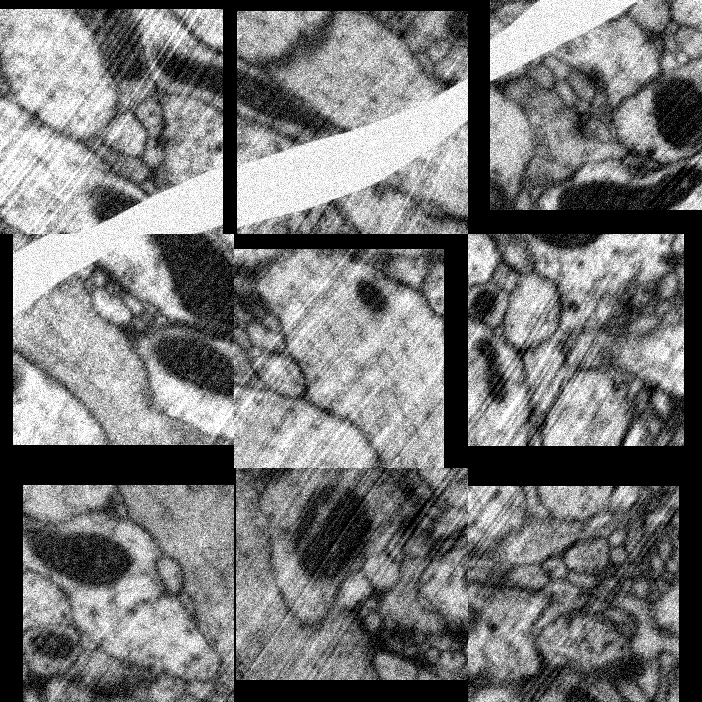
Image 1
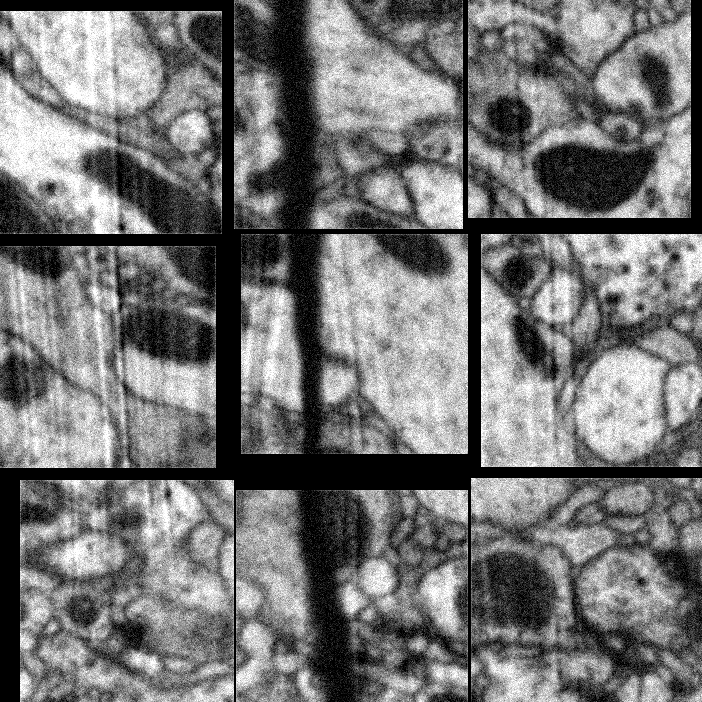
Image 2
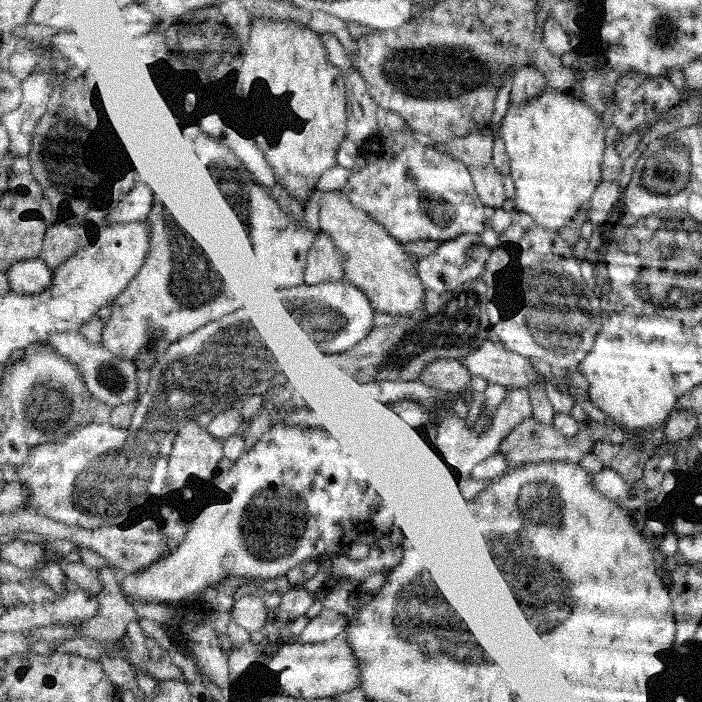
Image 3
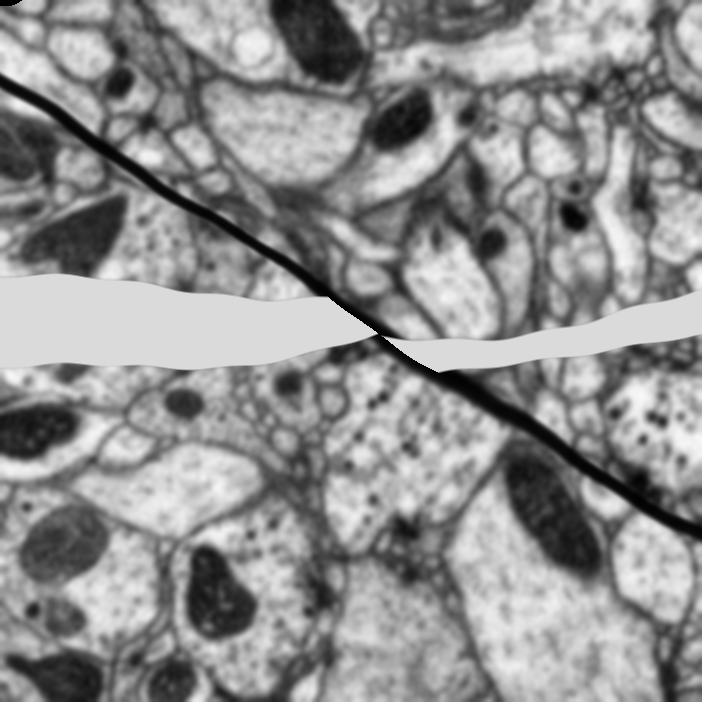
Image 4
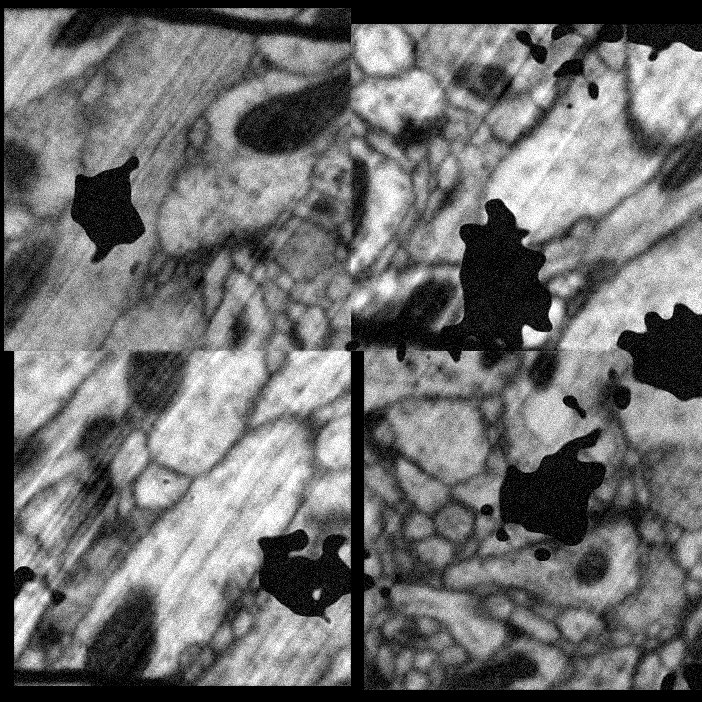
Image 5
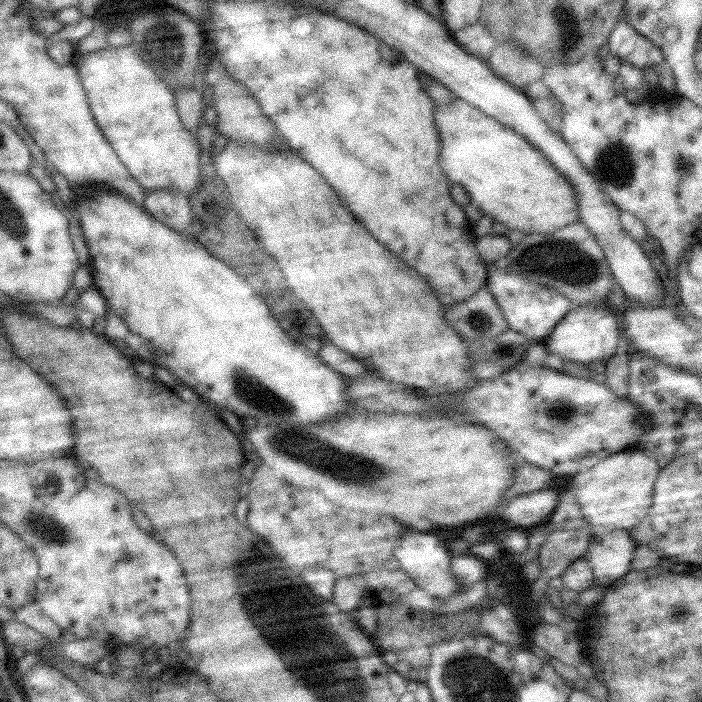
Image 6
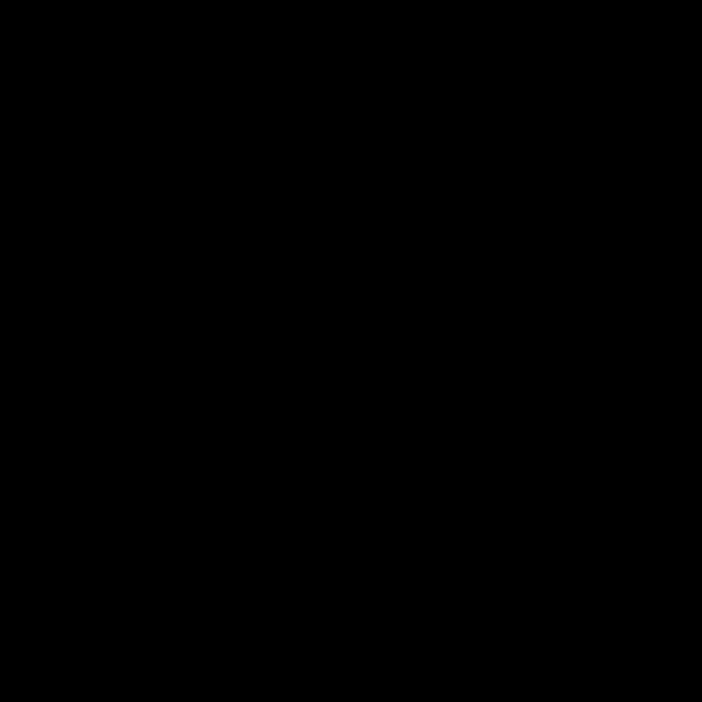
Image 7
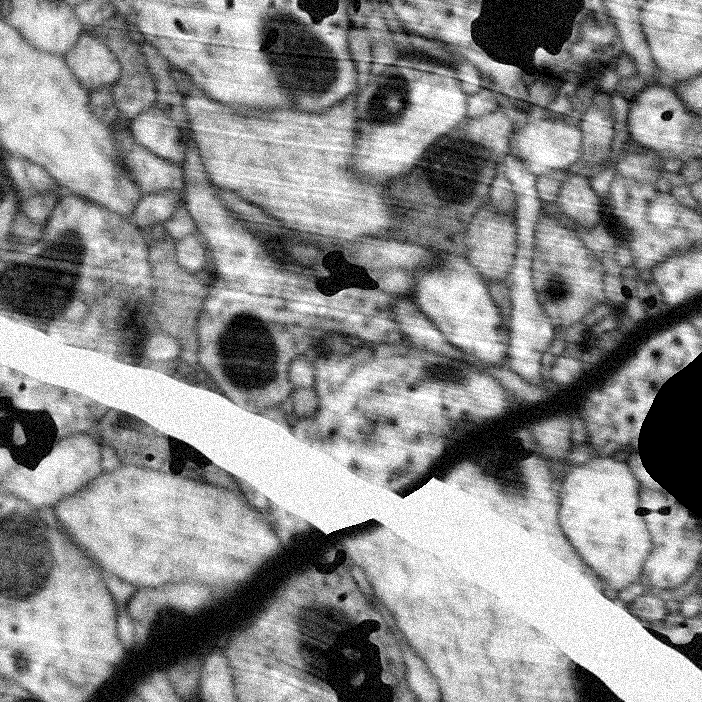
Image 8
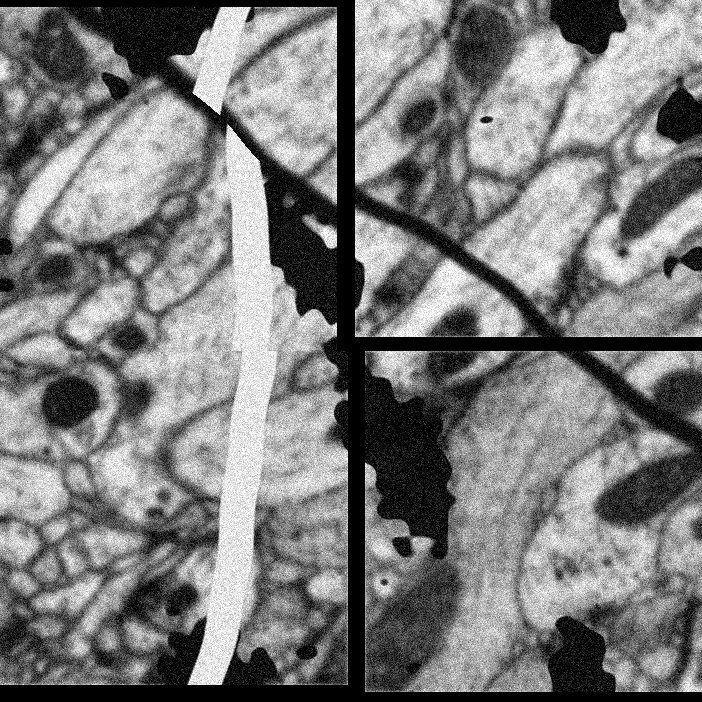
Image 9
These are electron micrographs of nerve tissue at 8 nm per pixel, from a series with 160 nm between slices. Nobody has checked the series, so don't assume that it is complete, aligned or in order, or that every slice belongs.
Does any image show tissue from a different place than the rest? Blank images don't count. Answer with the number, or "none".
3

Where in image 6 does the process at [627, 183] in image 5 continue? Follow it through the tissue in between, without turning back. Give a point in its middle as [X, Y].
[500, 171]

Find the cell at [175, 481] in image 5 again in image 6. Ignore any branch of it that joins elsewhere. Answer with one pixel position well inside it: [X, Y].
[176, 209]

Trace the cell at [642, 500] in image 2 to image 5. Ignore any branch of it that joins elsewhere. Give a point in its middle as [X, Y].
[454, 522]

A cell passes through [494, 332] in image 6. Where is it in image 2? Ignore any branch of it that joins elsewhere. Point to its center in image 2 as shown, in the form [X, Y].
[523, 275]

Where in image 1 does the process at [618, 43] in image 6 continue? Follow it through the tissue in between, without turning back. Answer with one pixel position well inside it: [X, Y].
[619, 56]

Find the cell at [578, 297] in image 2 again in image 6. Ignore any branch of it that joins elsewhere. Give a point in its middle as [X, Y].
[589, 334]

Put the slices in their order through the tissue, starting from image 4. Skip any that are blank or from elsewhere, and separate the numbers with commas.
4, 8, 2, 1, 5, 9, 6

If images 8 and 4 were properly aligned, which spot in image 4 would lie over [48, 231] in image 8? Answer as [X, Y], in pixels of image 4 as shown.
[86, 198]

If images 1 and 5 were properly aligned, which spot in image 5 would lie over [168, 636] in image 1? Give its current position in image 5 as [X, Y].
[204, 208]

